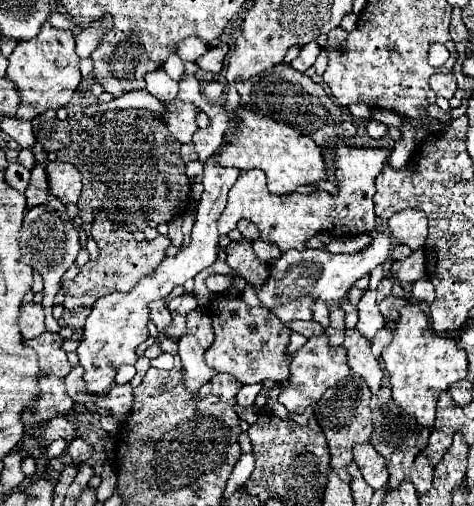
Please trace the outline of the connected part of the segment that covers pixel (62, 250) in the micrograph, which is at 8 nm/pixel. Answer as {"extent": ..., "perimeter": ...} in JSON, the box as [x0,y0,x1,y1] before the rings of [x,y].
{"extent":[20,196,80,333],"perimeter":[[[50,196],[46,204],[28,208],[24,214],[24,224],[22,224],[22,234],[20,234],[20,248],[22,248],[22,262],[32,266],[32,270],[40,272],[44,278],[44,297],[41,302],[45,314],[46,330],[59,333],[60,326],[52,315],[54,306],[54,296],[60,290],[60,278],[62,274],[74,264],[78,252],[80,252],[80,242],[78,242],[78,230],[72,224],[72,220],[66,214],[66,206],[62,204],[60,198]]]}

